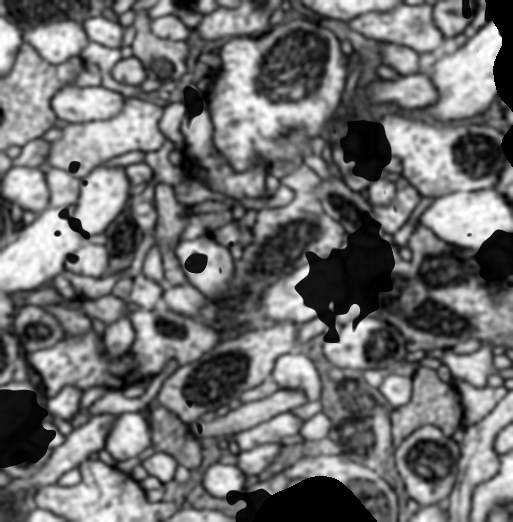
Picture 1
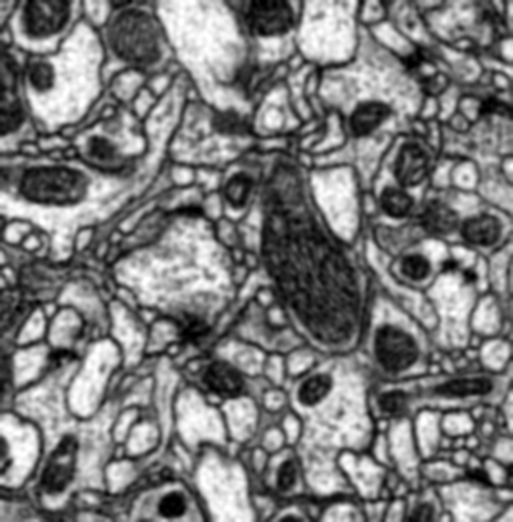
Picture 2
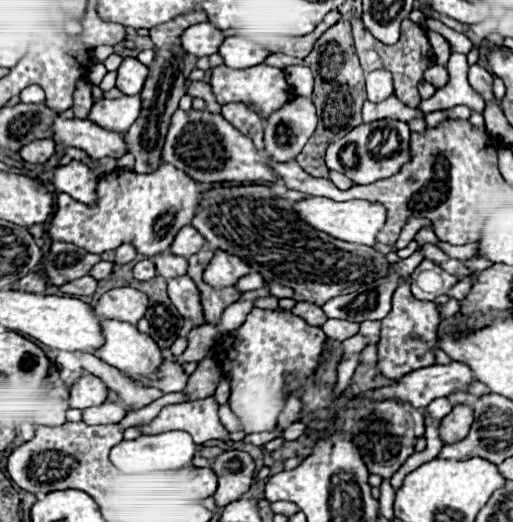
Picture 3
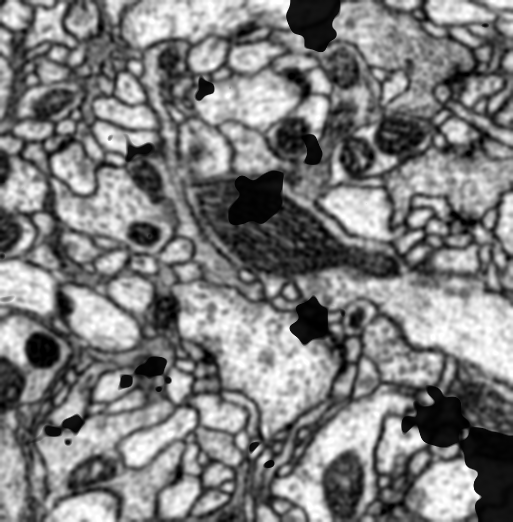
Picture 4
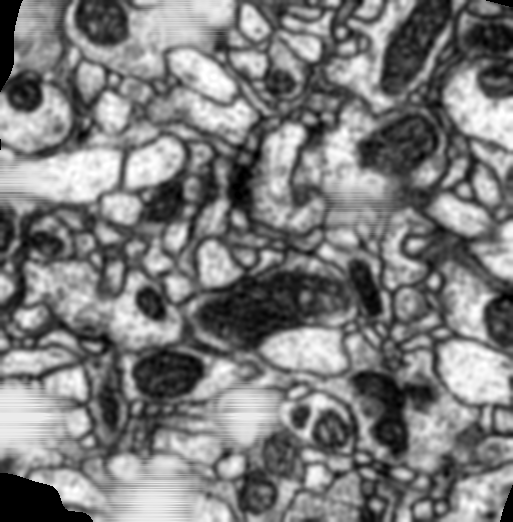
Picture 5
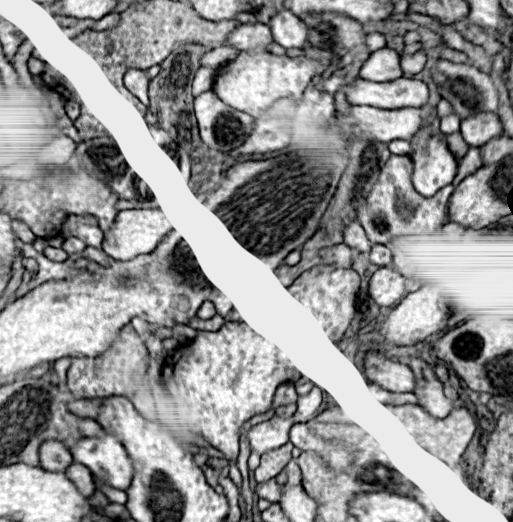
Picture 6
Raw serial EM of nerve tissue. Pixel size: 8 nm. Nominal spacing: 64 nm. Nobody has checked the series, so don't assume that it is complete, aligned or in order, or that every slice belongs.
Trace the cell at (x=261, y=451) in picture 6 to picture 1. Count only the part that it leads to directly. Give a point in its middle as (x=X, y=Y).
(x=82, y=147)

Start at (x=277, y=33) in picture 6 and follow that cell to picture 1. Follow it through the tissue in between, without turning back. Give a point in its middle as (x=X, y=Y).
(x=218, y=480)

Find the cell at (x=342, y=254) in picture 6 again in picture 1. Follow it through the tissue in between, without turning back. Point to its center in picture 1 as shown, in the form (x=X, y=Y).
(x=144, y=292)

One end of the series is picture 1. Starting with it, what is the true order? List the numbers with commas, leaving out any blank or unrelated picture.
1, 5, 3, 2, 4, 6

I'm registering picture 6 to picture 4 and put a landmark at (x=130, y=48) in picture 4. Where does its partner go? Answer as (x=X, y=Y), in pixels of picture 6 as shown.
(x=380, y=24)

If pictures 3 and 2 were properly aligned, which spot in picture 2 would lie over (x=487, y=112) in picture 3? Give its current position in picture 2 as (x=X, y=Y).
(x=442, y=60)

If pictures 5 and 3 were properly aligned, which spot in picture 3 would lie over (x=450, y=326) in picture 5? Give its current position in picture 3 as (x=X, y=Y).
(x=473, y=272)

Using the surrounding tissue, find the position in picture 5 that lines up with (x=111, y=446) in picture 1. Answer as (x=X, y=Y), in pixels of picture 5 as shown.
(x=44, y=377)

